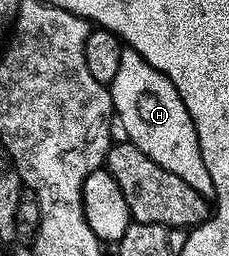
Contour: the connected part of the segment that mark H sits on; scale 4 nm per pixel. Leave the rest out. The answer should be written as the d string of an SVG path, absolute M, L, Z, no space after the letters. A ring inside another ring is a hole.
M126 49L122 52L120 73L116 73L116 81L109 84L109 88L110 96L114 98L116 117L128 129L130 142L152 157L156 165L168 169L168 173L176 173L180 181L192 185L196 193L213 196L212 177L208 177L208 169L200 153L194 122L170 78L152 69L140 53Z

